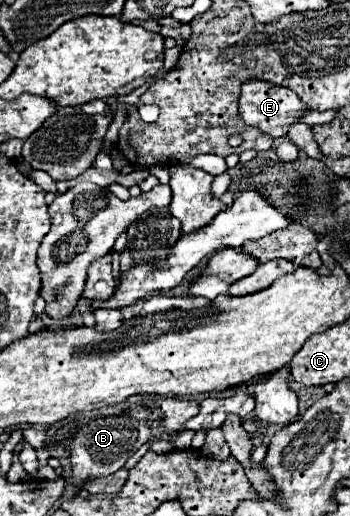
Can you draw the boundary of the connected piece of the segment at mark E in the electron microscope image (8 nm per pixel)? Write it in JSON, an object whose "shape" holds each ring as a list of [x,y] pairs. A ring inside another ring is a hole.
{"shape":[[[249,78],[241,84],[241,94],[239,94],[239,118],[247,124],[247,126],[255,126],[261,132],[269,134],[271,138],[281,138],[287,134],[289,124],[297,122],[295,116],[299,116],[301,112],[305,112],[307,106],[297,98],[297,94],[293,94],[291,90],[287,90],[285,86],[275,86],[267,80],[259,80],[259,78]]]}

